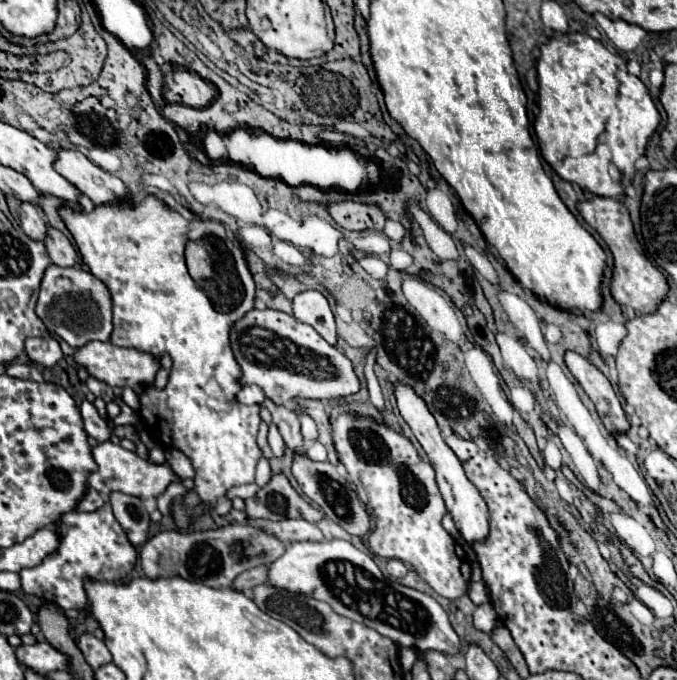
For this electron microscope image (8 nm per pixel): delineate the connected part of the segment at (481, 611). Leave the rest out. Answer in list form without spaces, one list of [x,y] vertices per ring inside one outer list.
[[[482,603],[482,605],[476,607],[476,611],[474,611],[474,625],[476,625],[478,631],[488,633],[488,635],[490,635],[490,631],[498,625],[496,611],[492,609],[490,603]]]

